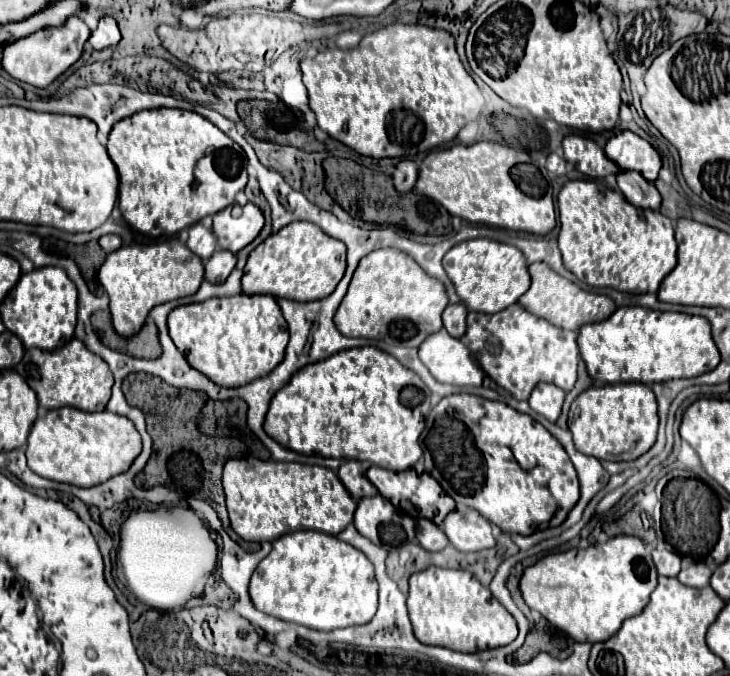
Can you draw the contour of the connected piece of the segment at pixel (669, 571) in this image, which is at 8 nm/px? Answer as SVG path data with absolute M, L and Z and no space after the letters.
M655 550L653 562L655 562L659 574L663 574L663 576L677 576L677 572L681 570L681 558L667 550Z

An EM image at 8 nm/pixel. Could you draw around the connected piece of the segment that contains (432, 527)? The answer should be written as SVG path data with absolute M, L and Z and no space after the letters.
M417 520L417 540L429 552L437 552L447 546L447 536L431 520Z

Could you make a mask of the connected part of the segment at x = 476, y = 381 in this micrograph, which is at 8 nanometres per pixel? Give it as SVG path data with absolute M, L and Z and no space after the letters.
M445 328L425 338L419 346L419 358L427 370L443 384L481 386L483 370L473 362L469 348L461 340L449 336Z

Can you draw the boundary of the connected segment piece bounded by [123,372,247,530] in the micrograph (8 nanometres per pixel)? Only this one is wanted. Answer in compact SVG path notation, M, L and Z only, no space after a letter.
M143 372L129 374L123 380L123 394L133 406L139 406L145 412L147 432L153 438L153 456L149 458L149 464L139 474L141 486L153 488L157 484L163 484L179 492L183 498L193 496L199 500L207 500L215 508L215 512L223 522L223 528L227 530L231 524L223 502L225 496L221 486L221 468L229 458L245 456L247 448L237 438L213 438L197 430L199 412L205 406L209 396L205 392L171 388L159 378L147 376Z

